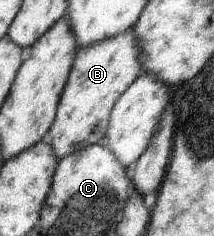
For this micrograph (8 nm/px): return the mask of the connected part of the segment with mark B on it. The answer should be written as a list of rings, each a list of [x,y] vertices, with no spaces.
[[[133,29],[78,51],[73,72],[57,110],[57,119],[46,137],[59,160],[104,141],[114,106],[142,72],[144,68]]]

